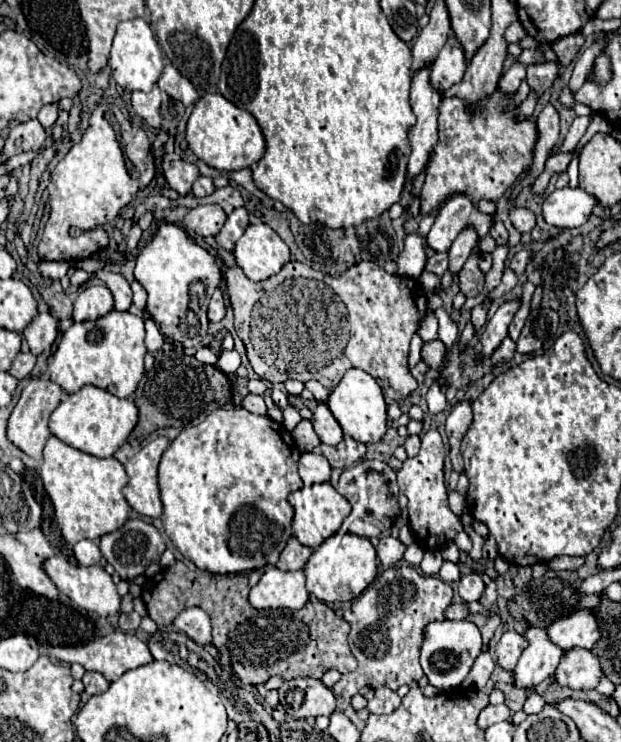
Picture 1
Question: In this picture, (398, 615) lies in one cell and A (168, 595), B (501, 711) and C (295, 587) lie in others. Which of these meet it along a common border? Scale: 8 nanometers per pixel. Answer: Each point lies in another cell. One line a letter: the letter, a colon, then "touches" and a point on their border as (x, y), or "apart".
A: touches (350, 646)
B: apart
C: apart

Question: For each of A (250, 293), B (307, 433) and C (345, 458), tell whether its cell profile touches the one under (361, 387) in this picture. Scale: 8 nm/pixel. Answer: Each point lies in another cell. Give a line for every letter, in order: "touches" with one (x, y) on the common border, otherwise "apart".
A: touches (368, 374)
B: apart
C: touches (354, 438)

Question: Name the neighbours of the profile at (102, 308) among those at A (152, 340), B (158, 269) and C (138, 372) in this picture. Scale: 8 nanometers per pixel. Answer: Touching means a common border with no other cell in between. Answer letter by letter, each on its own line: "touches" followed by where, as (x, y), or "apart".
A: apart
B: apart
C: touches (96, 319)

